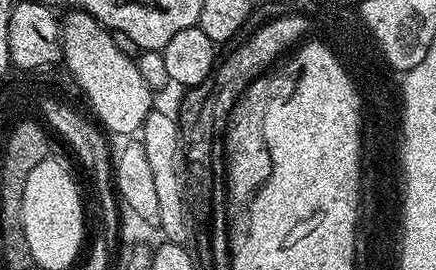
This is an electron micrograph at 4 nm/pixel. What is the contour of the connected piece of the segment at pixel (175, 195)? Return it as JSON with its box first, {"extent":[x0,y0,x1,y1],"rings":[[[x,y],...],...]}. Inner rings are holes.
{"extent":[140,110,190,244],"rings":[[[151,110],[140,129],[140,142],[148,153],[148,162],[152,169],[156,194],[160,205],[160,222],[157,227],[165,239],[172,244],[186,244],[190,236],[190,224],[186,221],[186,188],[182,185],[182,176],[178,173],[178,163],[182,160],[184,141],[178,131],[178,122],[173,115]]]}

